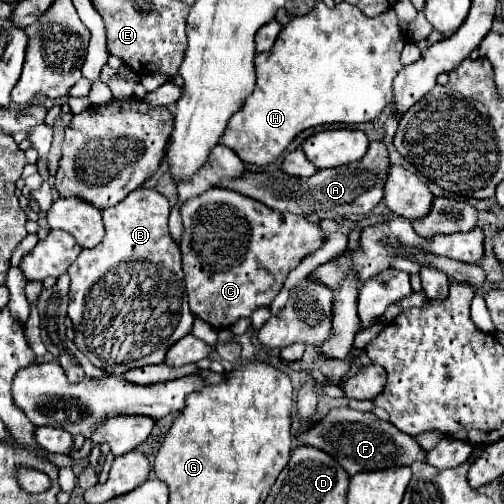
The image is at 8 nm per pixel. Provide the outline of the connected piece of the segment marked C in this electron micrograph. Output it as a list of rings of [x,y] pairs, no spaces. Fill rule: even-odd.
[[[211,188],[181,206],[183,218],[183,272],[191,312],[215,330],[229,328],[253,310],[269,306],[283,288],[287,274],[325,242],[319,224],[291,212],[275,212],[239,192]],[[209,224],[227,224],[221,232],[209,232]],[[227,232],[227,236],[223,236]]]

